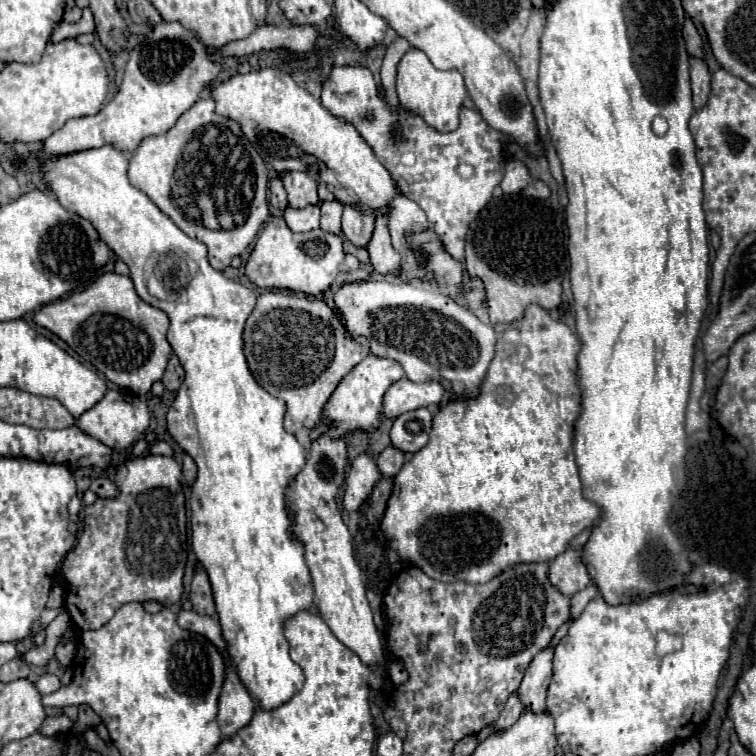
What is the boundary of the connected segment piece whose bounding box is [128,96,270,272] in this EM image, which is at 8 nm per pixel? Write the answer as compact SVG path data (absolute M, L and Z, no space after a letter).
M210 96L194 102L178 122L164 136L144 138L130 158L128 178L132 186L140 188L176 226L188 236L208 246L208 260L212 268L224 270L234 256L240 256L268 220L268 168L254 146L244 138L234 120L216 116Z

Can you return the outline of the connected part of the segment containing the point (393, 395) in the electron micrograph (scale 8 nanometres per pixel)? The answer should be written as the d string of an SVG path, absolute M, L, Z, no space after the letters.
M402 378L394 382L384 394L384 416L398 418L400 414L422 406L432 408L438 406L442 398L444 398L444 388L440 382L416 384L410 382L408 378Z

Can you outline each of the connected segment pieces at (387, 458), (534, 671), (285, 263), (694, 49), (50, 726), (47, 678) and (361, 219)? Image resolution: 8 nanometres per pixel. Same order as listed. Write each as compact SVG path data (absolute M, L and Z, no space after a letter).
M388 446L386 450L382 450L382 452L378 454L376 464L378 464L378 470L380 470L384 476L392 478L392 476L396 476L396 472L398 472L398 470L402 468L402 464L404 464L404 452L400 452L400 450L394 448L394 446Z
M546 648L544 652L536 654L520 682L520 688L516 690L526 710L534 714L544 712L548 680L552 680L552 648Z
M272 218L258 236L258 242L246 262L246 276L258 288L288 288L304 294L320 294L328 290L338 276L338 266L342 260L344 250L340 234L330 234L320 228L294 234L284 224L284 218Z
M686 18L682 34L684 34L684 42L686 42L688 54L694 56L694 58L704 58L704 42L702 42L702 38L700 38L700 34L698 34L698 30L692 24L690 18Z
M62 714L62 716L56 716L56 718L46 718L40 732L46 734L46 736L52 736L52 734L62 734L62 732L66 732L70 728L72 728L70 718Z
M44 674L44 676L40 676L34 684L36 684L36 688L40 688L42 694L56 692L56 690L62 686L62 684L60 684L60 678L54 676L54 674Z
M344 206L342 214L342 234L358 248L366 248L374 232L372 212L360 212L358 208Z

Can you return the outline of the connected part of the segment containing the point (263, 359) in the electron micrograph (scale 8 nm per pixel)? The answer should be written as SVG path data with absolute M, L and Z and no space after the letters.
M270 290L258 296L256 308L246 320L244 326L244 356L254 380L272 396L286 402L284 428L290 434L296 434L300 428L314 428L322 420L324 406L332 396L340 380L370 354L370 344L364 336L350 336L344 318L338 316L324 300L316 298L298 298L294 292Z

